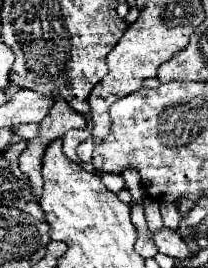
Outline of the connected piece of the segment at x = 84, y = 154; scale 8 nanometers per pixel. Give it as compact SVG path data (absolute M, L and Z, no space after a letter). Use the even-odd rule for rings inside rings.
M89 137L87 141L83 141L83 143L77 147L77 155L79 155L79 161L81 161L81 163L91 163L91 151L95 149L97 143L101 143L101 139Z

